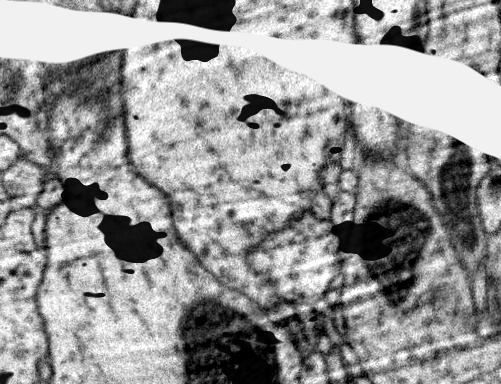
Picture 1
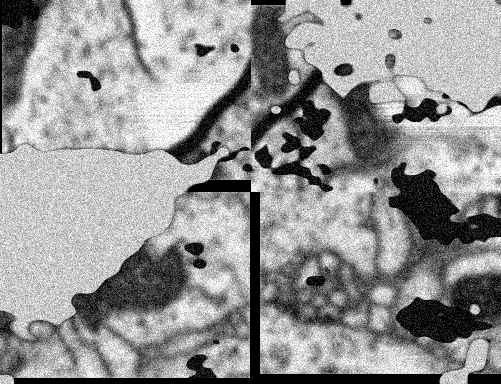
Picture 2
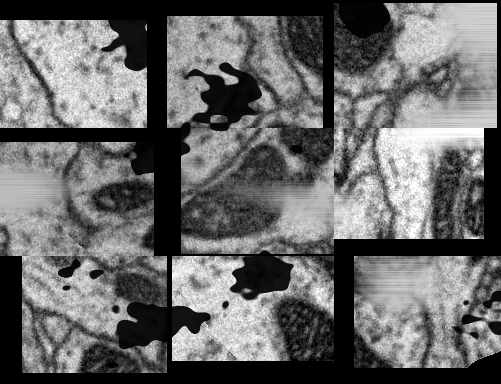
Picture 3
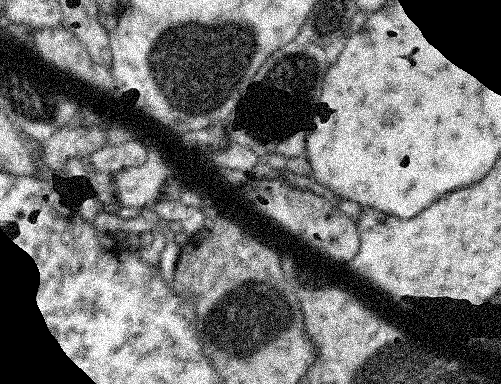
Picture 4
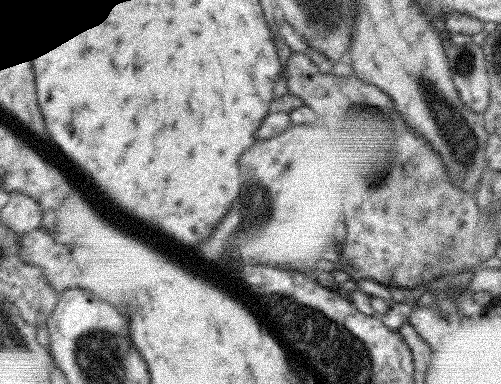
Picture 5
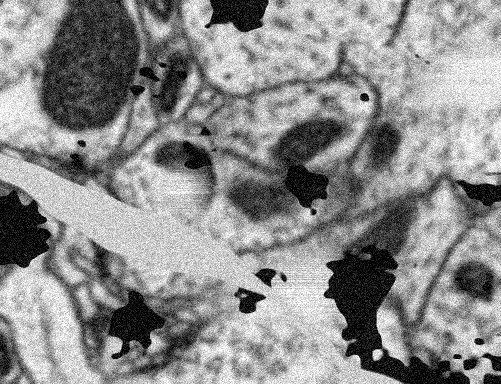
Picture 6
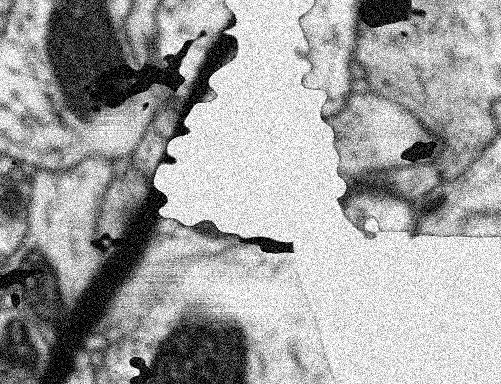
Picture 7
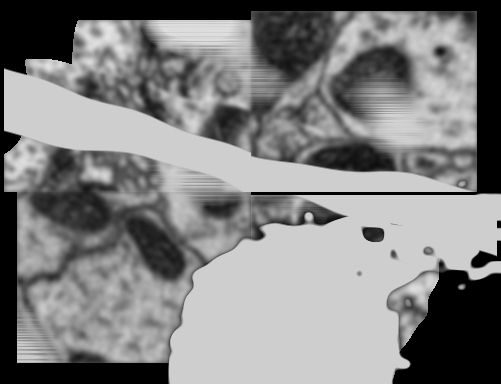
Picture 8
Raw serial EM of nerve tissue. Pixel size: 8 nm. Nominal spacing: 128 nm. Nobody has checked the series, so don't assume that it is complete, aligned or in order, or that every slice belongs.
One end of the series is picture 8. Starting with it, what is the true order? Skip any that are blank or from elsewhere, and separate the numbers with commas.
8, 4, 2, 6, 3, 7, 5, 1

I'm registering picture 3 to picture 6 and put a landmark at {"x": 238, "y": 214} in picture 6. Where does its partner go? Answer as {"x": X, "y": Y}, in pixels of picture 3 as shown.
{"x": 264, "y": 213}

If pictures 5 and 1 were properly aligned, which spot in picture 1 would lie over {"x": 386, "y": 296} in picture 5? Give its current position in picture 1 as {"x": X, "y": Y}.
{"x": 343, "y": 378}

